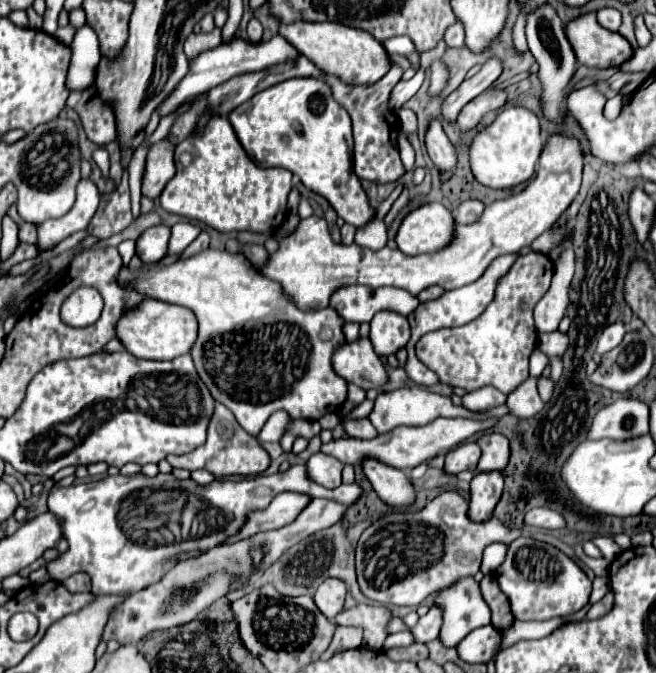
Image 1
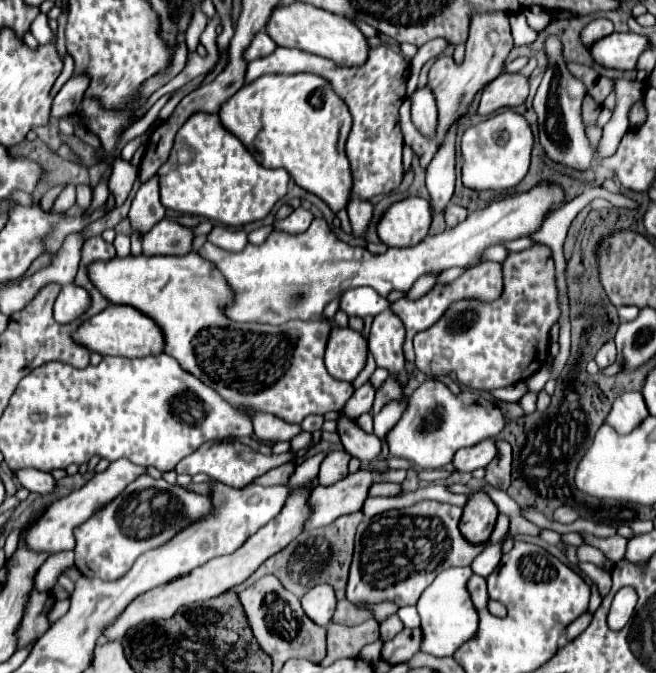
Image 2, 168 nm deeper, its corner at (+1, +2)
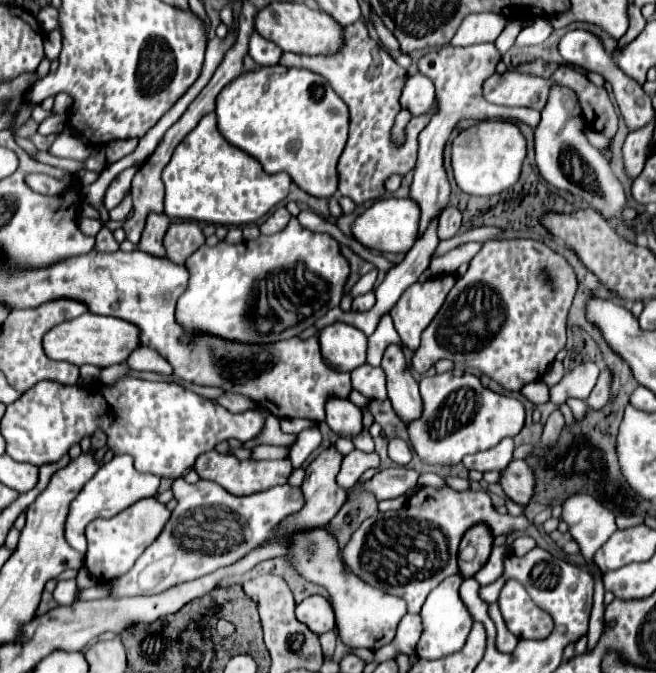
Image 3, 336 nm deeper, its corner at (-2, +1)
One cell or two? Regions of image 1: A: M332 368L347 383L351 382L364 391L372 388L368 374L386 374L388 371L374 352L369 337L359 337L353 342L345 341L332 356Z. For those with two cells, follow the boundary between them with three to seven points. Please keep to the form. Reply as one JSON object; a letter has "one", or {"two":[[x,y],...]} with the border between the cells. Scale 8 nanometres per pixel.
{"A":"one"}

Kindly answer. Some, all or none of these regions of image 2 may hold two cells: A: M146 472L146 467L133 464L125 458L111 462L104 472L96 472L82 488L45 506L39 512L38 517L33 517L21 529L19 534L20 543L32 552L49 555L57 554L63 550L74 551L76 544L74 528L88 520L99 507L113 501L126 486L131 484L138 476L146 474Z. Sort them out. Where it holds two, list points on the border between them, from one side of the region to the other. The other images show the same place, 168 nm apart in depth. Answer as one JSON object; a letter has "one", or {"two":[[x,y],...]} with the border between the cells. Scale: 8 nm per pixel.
{"A":"one"}

